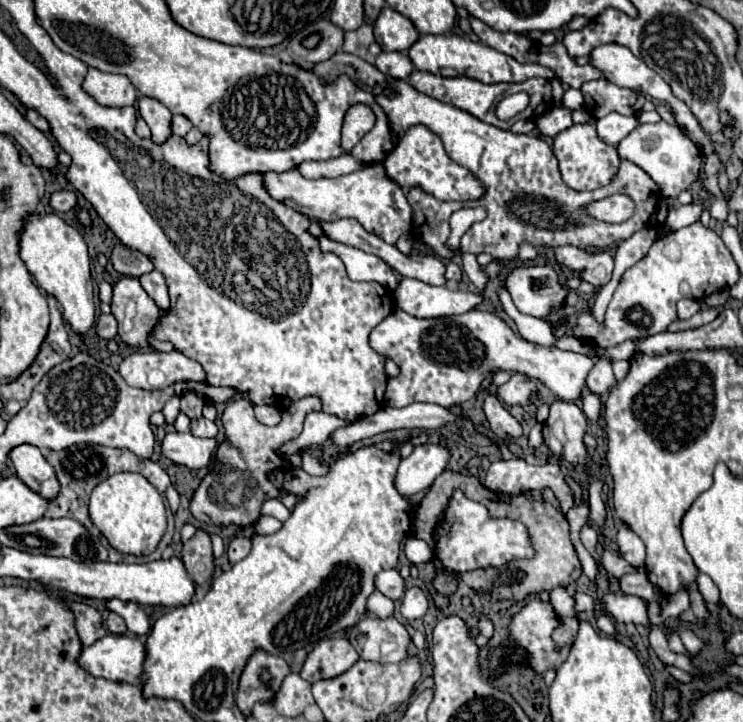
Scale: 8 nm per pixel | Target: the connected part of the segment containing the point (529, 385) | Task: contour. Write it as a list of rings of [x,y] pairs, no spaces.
[[[512,374],[506,384],[498,388],[498,396],[508,404],[508,406],[528,406],[532,394],[538,392],[538,386],[532,378],[526,374]]]

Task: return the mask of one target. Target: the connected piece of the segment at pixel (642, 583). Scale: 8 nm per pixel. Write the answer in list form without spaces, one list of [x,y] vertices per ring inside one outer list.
[[[642,572],[624,574],[618,578],[618,584],[620,584],[622,594],[634,594],[644,600],[658,600],[658,602],[664,600],[664,596],[648,582],[648,578]]]

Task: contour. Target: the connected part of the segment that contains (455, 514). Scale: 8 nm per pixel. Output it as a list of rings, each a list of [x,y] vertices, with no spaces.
[[[460,490],[454,492],[444,512],[444,520],[438,524],[434,532],[434,538],[436,538],[436,556],[444,564],[444,572],[434,578],[434,586],[444,596],[456,590],[456,580],[452,578],[452,570],[466,572],[484,566],[502,566],[504,562],[516,558],[532,558],[534,554],[528,542],[528,528],[522,522],[514,522],[506,518],[494,520],[482,504],[466,498]]]

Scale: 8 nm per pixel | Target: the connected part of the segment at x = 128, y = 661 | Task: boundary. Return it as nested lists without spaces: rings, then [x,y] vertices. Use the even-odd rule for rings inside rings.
[[[106,634],[92,646],[84,646],[78,664],[92,676],[114,682],[140,684],[144,644],[138,638]]]

